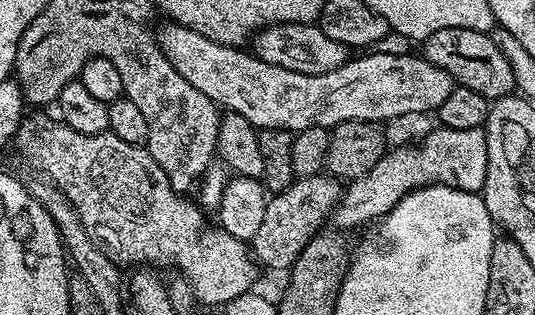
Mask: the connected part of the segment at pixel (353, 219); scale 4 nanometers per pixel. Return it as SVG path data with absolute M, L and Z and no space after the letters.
M442 125L436 126L436 131L431 131L416 147L399 147L396 151L388 150L383 154L376 165L364 176L350 180L345 190L340 194L339 204L331 213L330 222L336 228L359 227L362 223L378 220L390 213L396 204L404 197L419 187L456 187L462 191L482 192L485 185L485 173L489 165L489 149L487 148L487 132L483 127L477 129L449 129Z

